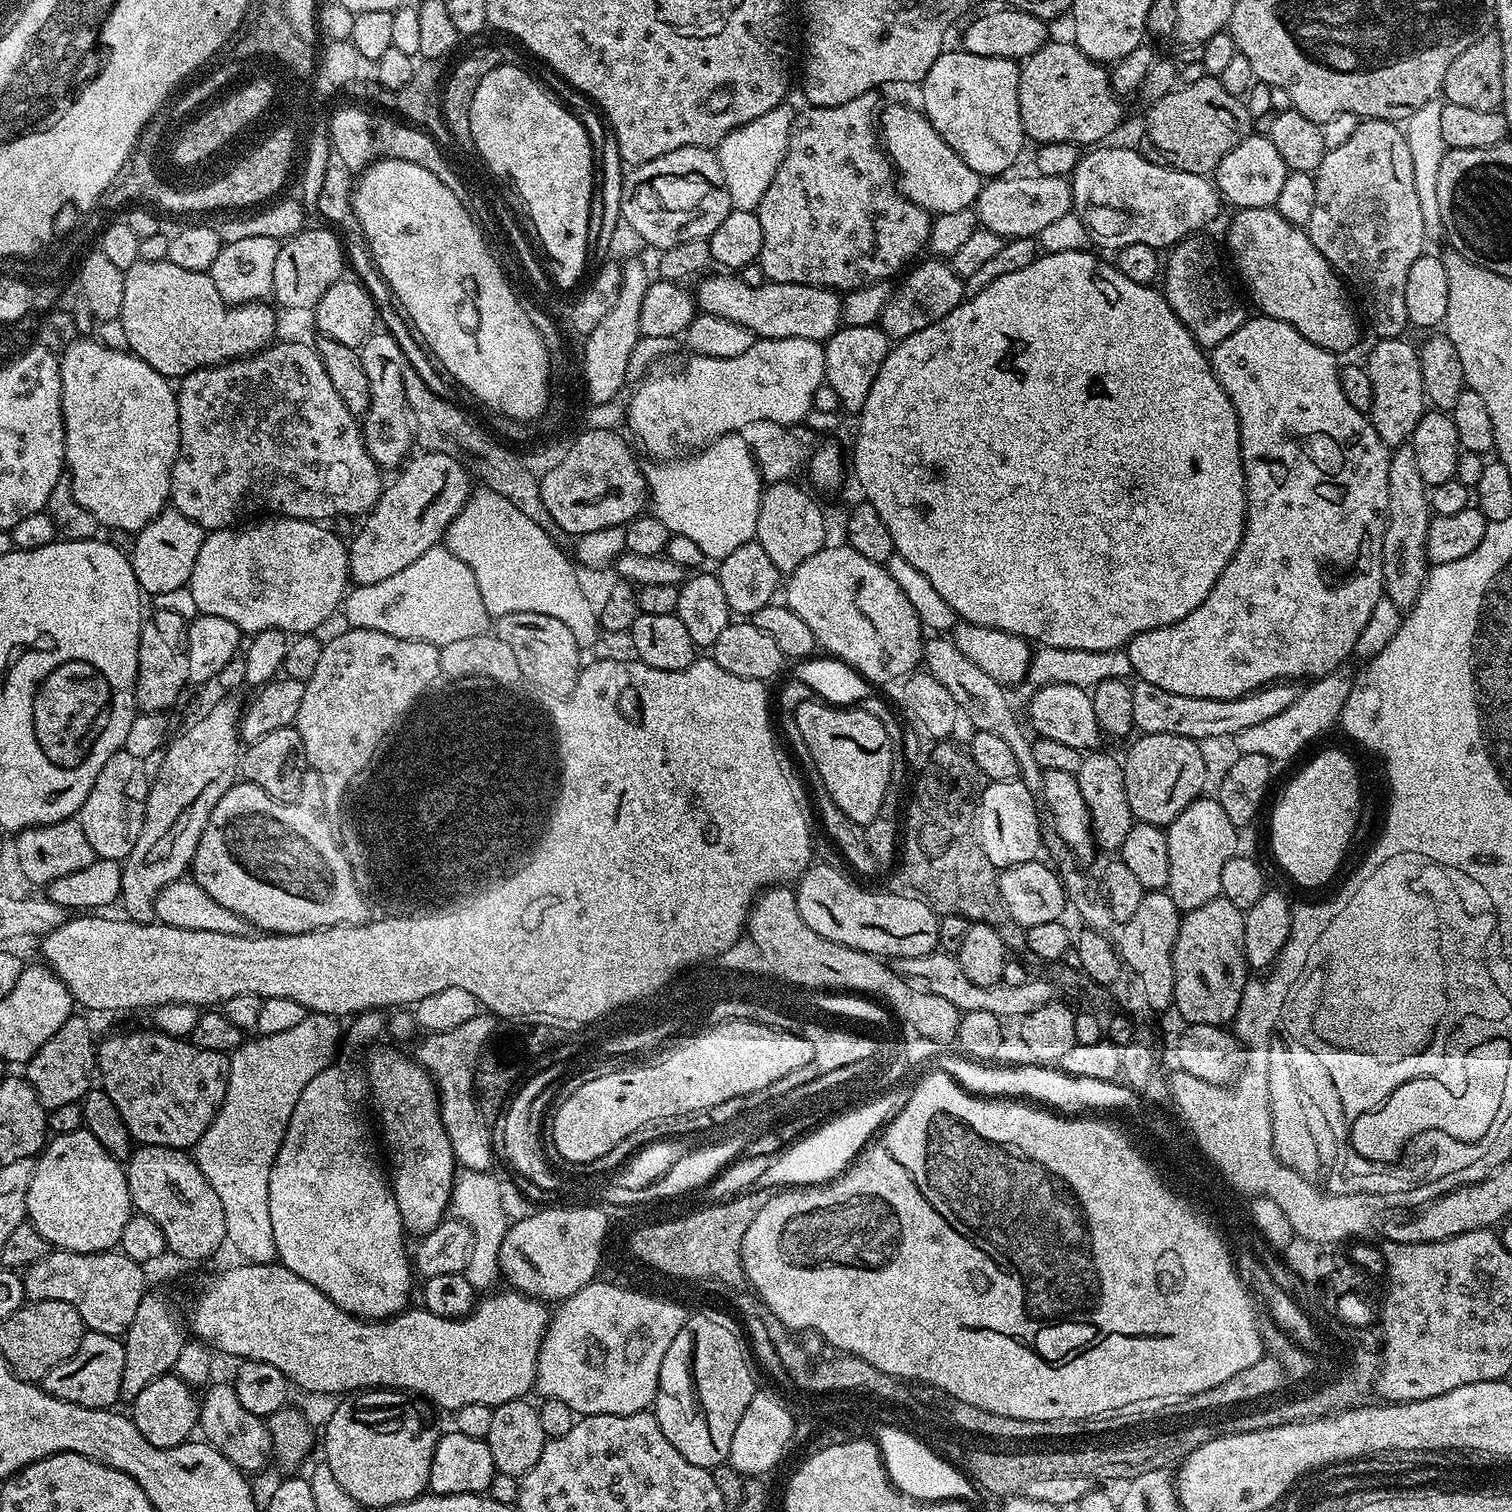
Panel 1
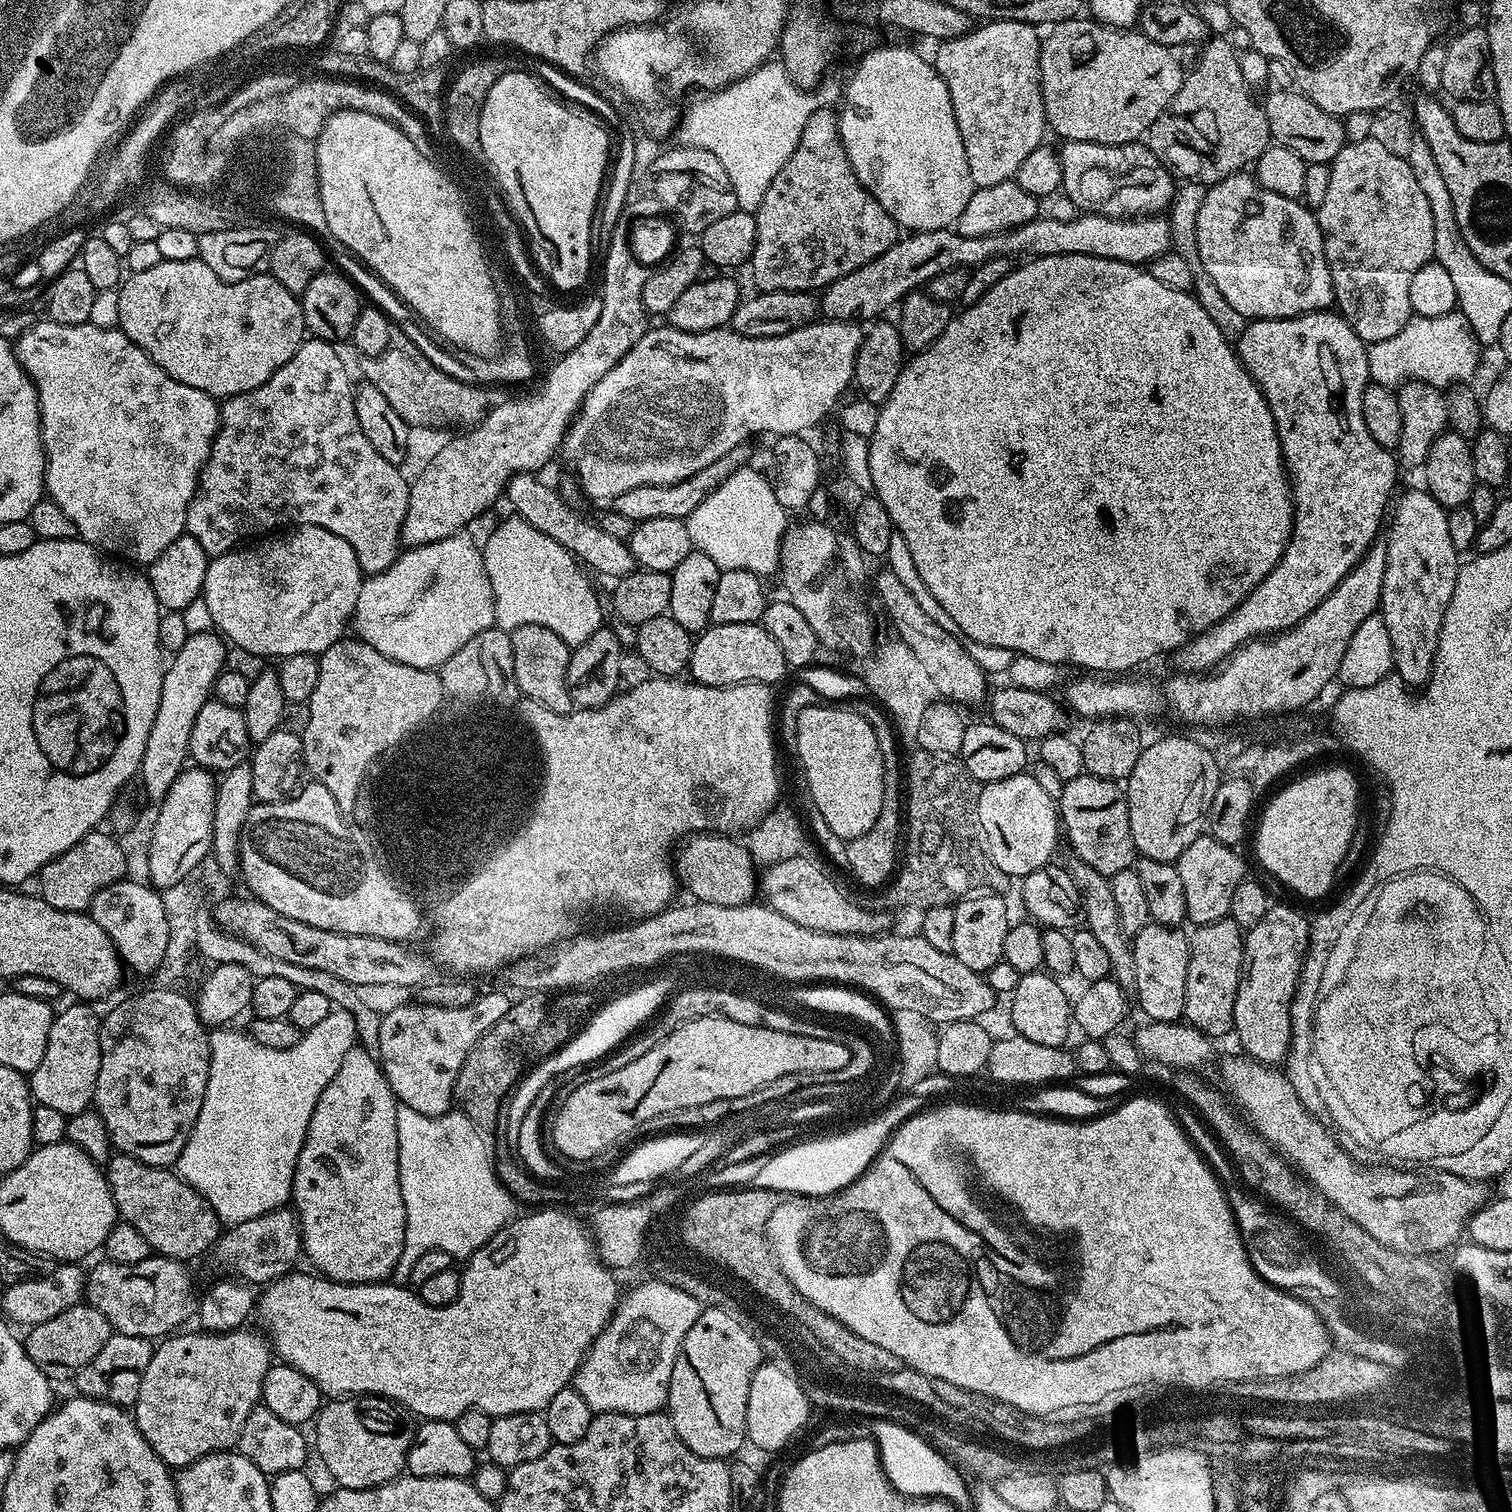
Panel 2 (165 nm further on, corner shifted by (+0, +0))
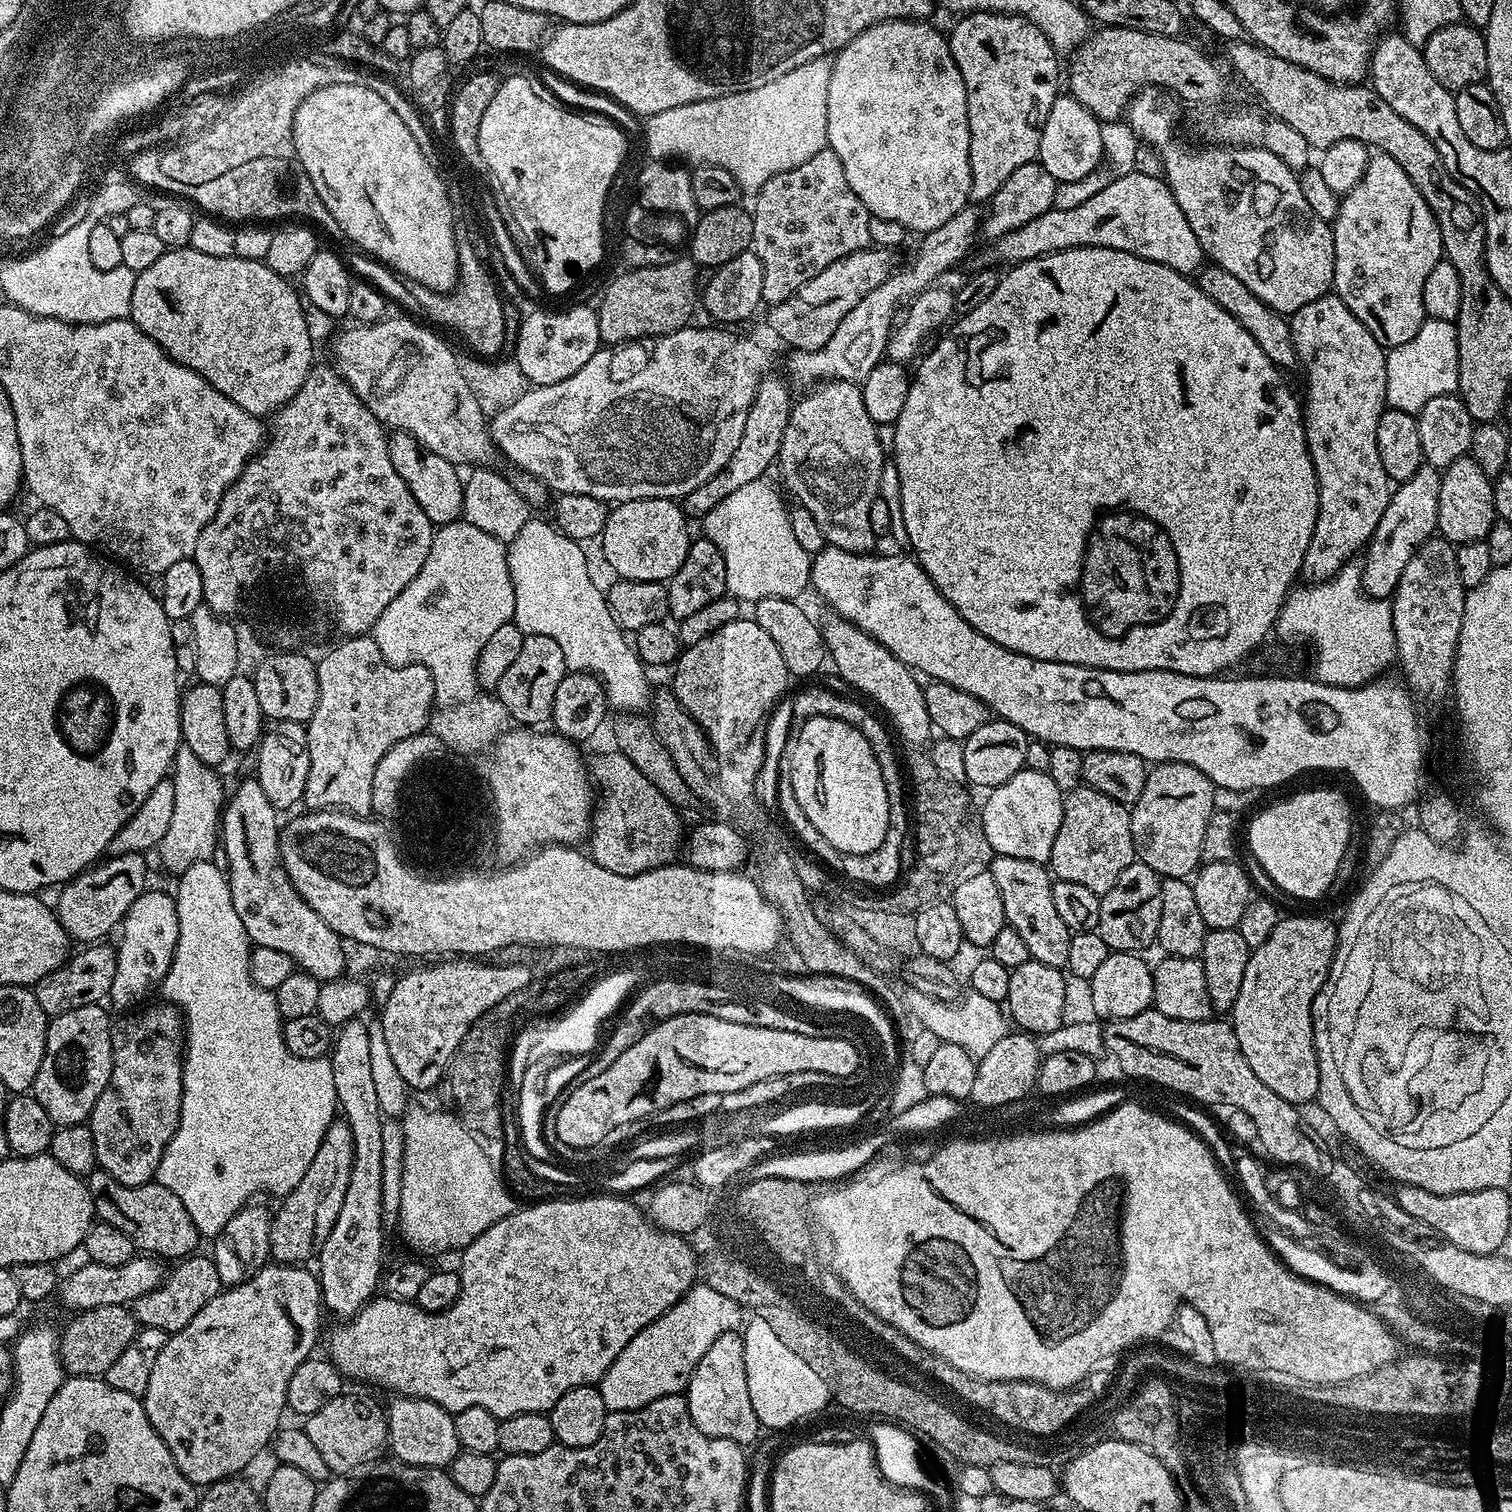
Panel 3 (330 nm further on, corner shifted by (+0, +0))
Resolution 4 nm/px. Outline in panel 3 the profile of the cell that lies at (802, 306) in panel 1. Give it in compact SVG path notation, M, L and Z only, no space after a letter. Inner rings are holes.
M1133 170L1117 175L1094 198L1074 206L1074 210L1053 208L1046 214L1038 214L1034 222L1002 234L1000 240L993 240L980 253L971 257L972 268L993 266L1015 266L1039 256L1065 252L1071 248L1109 248L1134 254L1143 260L1170 266L1178 274L1191 277L1205 267L1206 257L1198 242L1198 234L1190 230L1182 206L1174 198L1167 180L1159 175Z

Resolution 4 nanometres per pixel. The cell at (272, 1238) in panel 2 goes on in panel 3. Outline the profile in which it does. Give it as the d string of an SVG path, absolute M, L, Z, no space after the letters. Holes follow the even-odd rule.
M337 1118L326 1130L322 1146L314 1154L314 1162L310 1162L310 1170L306 1170L302 1182L279 1201L280 1209L275 1209L270 1226L270 1256L275 1263L300 1266L317 1255L330 1230L334 1230L338 1210L342 1210L353 1162L352 1131L347 1120Z

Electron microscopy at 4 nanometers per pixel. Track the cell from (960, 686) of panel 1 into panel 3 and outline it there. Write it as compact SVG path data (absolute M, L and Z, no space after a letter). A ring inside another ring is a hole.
M825 380L805 392L808 393L801 400L799 397L793 403L792 413L786 422L786 434L782 434L778 457L780 476L831 547L847 552L871 553L875 549L872 547L878 544L878 537L874 530L870 530L870 502L880 495L880 479L886 463L886 448L880 445L881 429L872 421L870 414L866 414L866 402L862 402L859 383Z

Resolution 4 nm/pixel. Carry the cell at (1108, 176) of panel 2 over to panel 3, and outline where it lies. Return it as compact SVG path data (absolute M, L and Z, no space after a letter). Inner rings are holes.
M1070 94L1057 95L1054 106L1050 106L1050 114L1046 114L1046 122L1042 126L1040 139L1040 155L1038 162L1050 175L1061 184L1078 182L1078 178L1086 178L1086 174L1096 171L1105 159L1104 144L1100 140L1101 121L1082 102L1078 102Z

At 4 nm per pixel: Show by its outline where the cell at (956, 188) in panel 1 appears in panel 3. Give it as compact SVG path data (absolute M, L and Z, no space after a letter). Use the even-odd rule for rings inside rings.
M887 20L881 24L870 26L862 34L853 38L845 48L835 53L830 70L830 86L826 86L826 130L828 131L828 147L838 154L838 162L842 162L842 170L846 170L846 182L850 182L850 190L858 194L866 210L877 221L889 220L892 224L901 224L912 232L923 234L930 230L938 230L958 214L958 210L969 207L970 201L970 122L968 121L968 95L966 82L962 82L962 74L954 62L954 54L948 45L948 36L938 29L931 28L931 23L922 20Z

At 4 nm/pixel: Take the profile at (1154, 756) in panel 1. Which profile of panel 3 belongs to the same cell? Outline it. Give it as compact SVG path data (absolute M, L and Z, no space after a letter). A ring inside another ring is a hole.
M1177 760L1157 763L1148 773L1142 794L1130 808L1130 830L1134 838L1136 860L1150 866L1150 870L1157 872L1161 878L1183 880L1191 877L1202 864L1202 838L1206 834L1206 822L1210 822L1216 808L1216 789L1212 780L1194 766Z

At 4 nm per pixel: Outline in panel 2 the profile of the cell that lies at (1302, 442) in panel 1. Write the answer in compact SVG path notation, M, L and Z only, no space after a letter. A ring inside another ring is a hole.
M1325 310L1281 320L1253 320L1243 326L1244 333L1240 341L1235 341L1234 347L1244 369L1262 390L1270 414L1274 414L1284 466L1292 485L1292 536L1278 566L1266 574L1264 581L1229 616L1176 649L1175 671L1180 674L1207 673L1223 664L1231 652L1248 641L1275 637L1277 632L1292 628L1316 609L1336 589L1338 582L1350 574L1377 539L1376 531L1380 528L1380 519L1398 473L1395 455L1374 442L1370 430L1366 430L1366 418L1362 418L1362 394L1370 383L1368 349L1343 316Z

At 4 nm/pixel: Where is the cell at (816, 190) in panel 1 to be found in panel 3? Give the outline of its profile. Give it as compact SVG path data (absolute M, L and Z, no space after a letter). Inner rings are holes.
M826 147L814 154L814 158L802 162L802 166L770 178L770 182L755 193L754 200L752 238L764 271L765 305L786 302L786 298L806 286L814 274L822 274L830 262L860 252L873 243L870 213L858 194L850 190L846 170L842 170L842 162L838 162L838 154L834 154L832 148Z

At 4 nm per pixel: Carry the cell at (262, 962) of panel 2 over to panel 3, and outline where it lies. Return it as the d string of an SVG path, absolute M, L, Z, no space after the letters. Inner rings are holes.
M183 744L176 751L170 779L174 786L174 809L169 827L157 844L156 854L161 862L178 874L194 862L209 860L218 848L219 823L226 802L226 788L213 767L202 763L189 747Z

